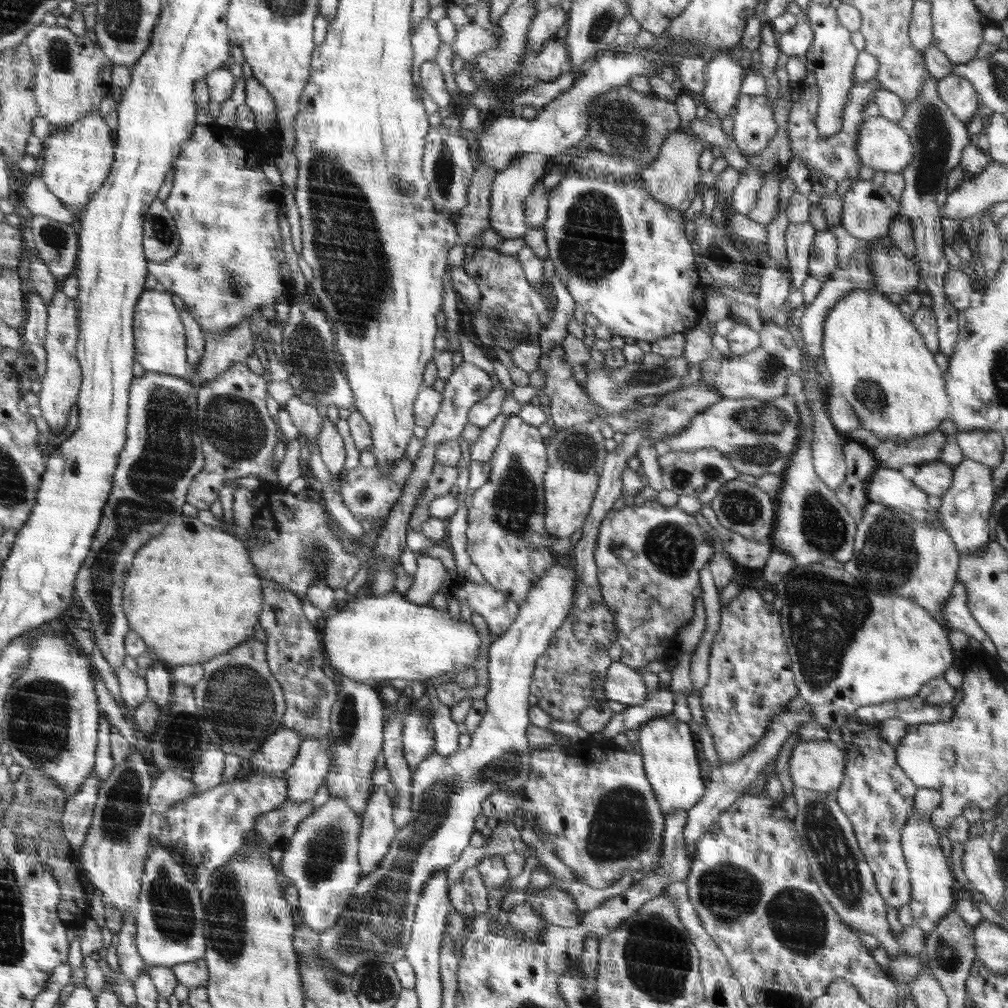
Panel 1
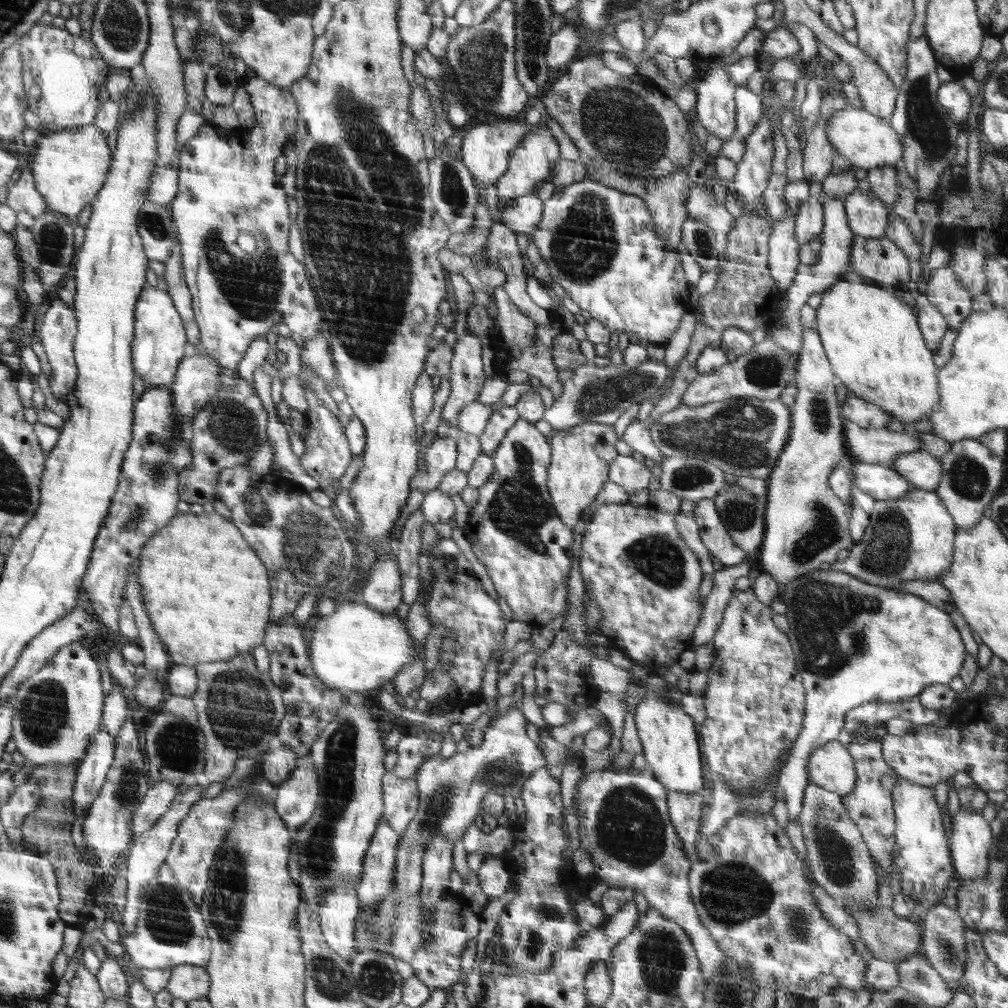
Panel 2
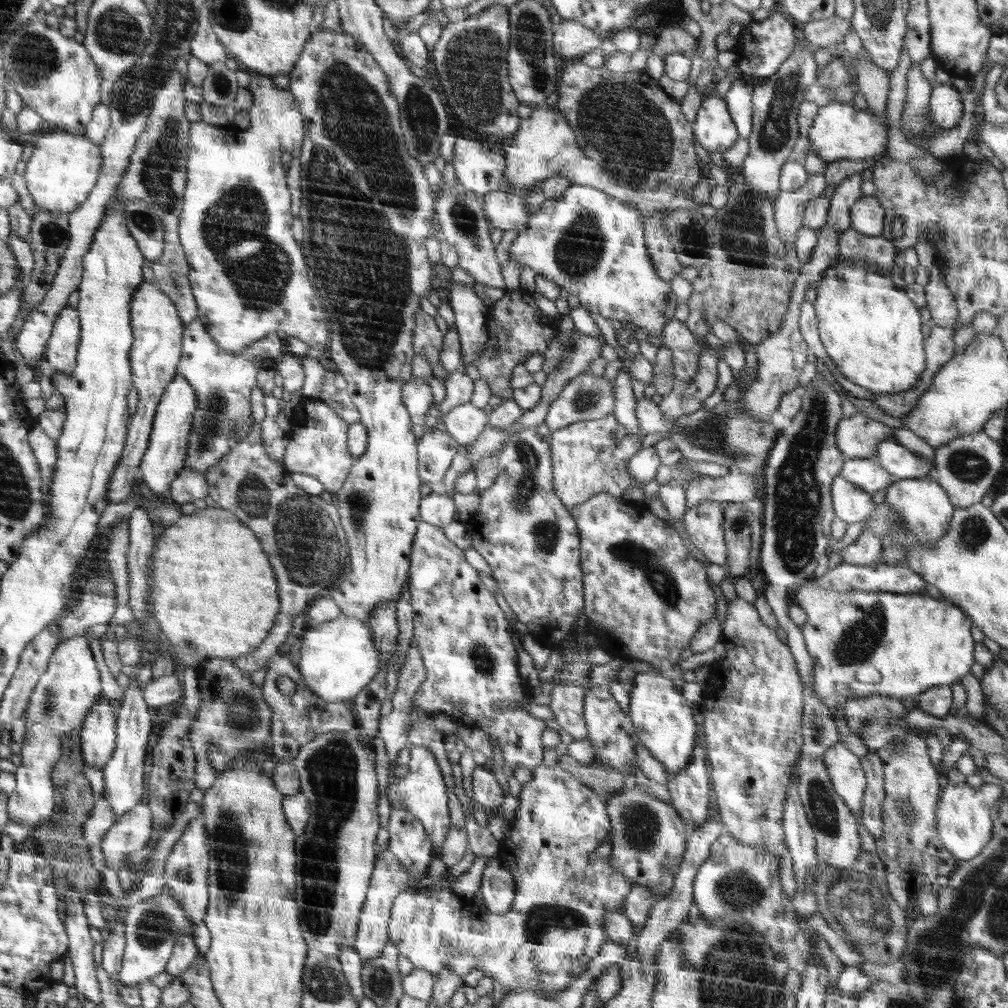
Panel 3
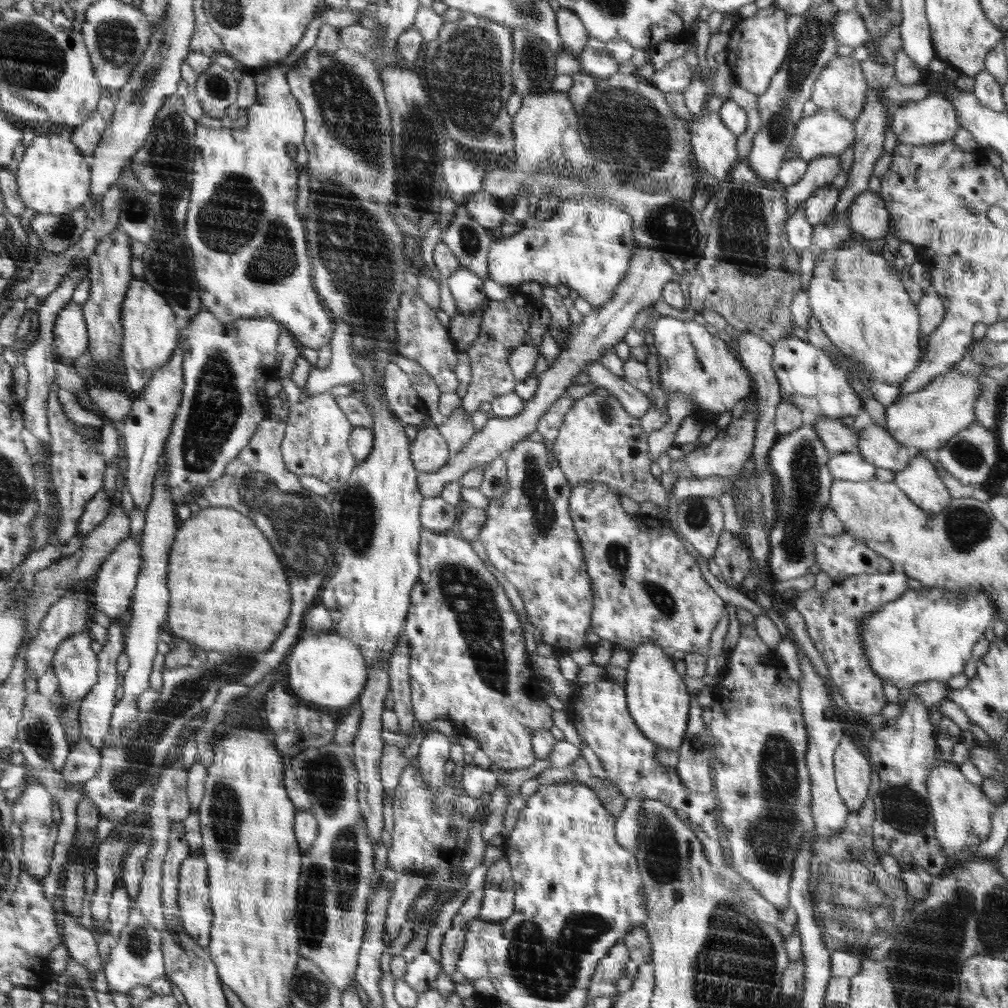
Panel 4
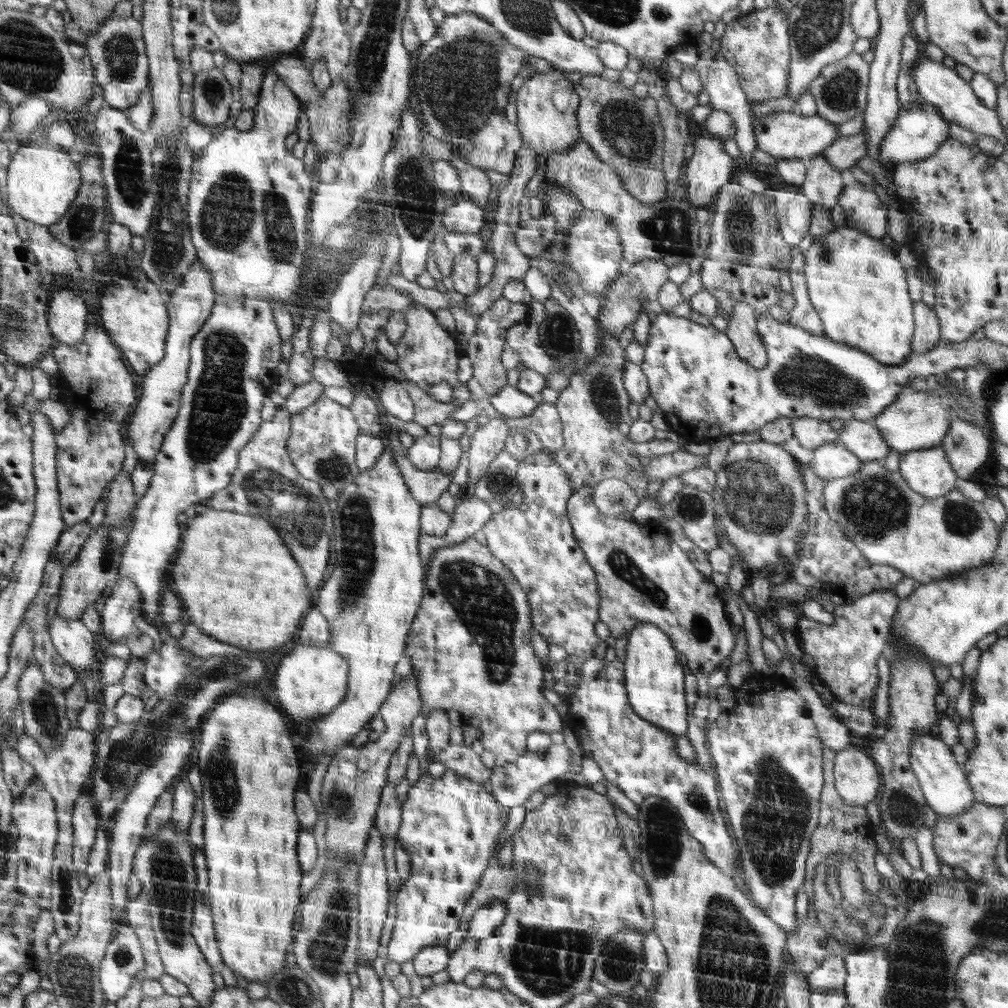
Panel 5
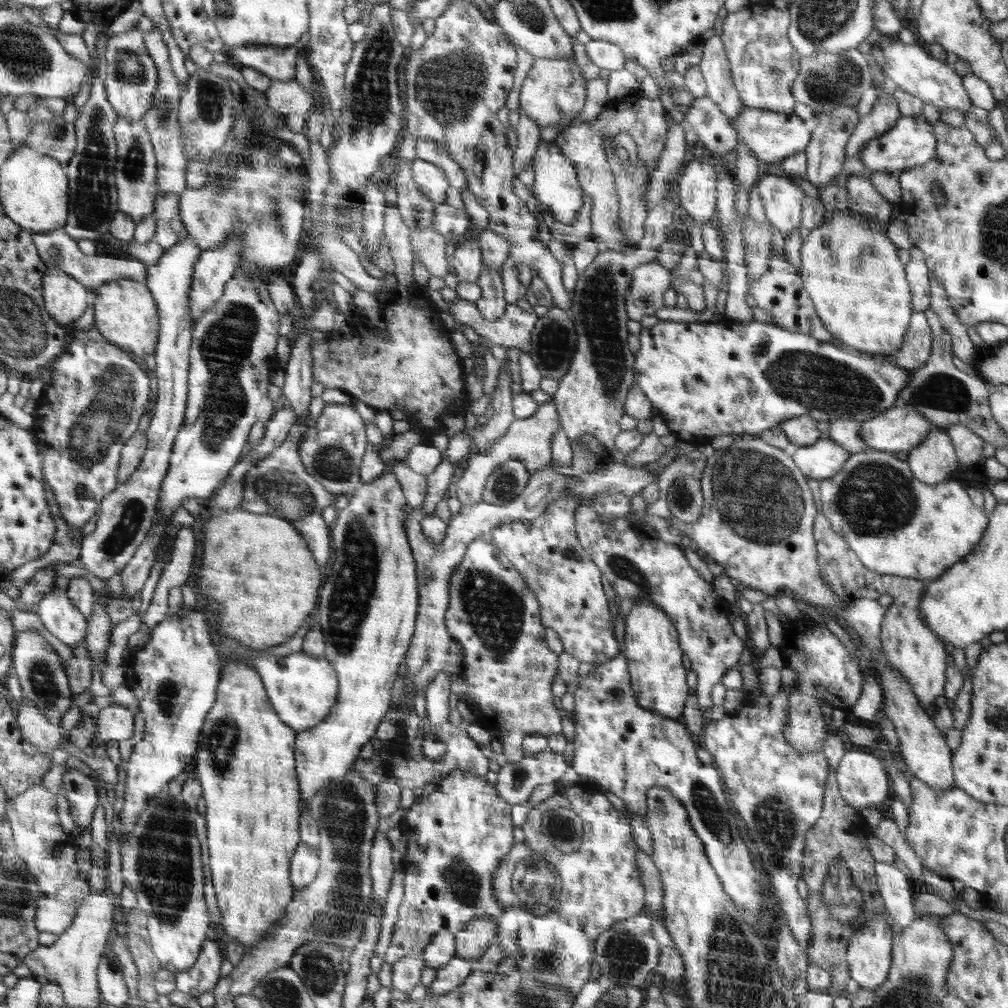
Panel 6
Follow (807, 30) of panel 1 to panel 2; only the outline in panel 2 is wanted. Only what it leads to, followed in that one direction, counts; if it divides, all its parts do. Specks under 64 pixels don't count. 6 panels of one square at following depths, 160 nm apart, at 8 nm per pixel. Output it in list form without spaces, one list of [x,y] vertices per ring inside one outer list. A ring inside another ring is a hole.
[[[784,25],[770,31],[756,56],[760,63],[772,63],[780,58],[794,59],[801,51],[798,39]]]

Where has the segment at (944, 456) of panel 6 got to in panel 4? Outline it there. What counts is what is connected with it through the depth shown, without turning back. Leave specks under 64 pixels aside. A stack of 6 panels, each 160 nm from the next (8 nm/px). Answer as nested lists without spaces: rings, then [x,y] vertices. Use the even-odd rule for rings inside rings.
[[[912,456],[908,466],[895,473],[893,481],[916,506],[928,514],[942,512],[952,499],[930,457]]]

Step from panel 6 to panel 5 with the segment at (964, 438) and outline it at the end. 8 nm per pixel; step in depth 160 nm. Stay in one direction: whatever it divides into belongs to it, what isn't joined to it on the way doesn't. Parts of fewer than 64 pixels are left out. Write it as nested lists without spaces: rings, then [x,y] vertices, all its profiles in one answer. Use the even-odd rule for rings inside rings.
[[[955,415],[940,446],[957,478],[968,479],[988,460],[990,444],[982,427],[963,416]]]

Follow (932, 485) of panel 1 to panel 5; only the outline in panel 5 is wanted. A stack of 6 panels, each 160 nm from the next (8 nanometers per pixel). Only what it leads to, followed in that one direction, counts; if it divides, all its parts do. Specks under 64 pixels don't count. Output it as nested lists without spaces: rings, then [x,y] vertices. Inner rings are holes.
[[[871,420],[845,421],[844,428],[839,430],[838,442],[861,461],[884,462],[888,453],[892,451]]]

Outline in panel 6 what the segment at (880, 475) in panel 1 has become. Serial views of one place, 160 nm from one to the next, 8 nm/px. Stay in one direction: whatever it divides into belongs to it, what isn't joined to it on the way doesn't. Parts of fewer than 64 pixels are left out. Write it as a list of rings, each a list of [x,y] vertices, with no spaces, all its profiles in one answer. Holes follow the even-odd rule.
[[[823,436],[812,445],[799,447],[792,458],[808,478],[821,481],[838,474],[850,456],[842,446]]]

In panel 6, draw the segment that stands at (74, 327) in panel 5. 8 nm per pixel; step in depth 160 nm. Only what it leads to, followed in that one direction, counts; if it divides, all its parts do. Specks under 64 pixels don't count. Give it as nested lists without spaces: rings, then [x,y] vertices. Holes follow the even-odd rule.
[[[51,268],[44,278],[45,310],[62,328],[70,329],[90,303],[88,287],[61,270]]]

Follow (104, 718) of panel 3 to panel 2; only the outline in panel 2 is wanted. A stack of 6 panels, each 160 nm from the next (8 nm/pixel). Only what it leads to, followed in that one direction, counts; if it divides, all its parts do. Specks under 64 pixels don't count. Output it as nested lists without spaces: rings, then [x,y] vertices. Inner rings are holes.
[[[102,724],[97,734],[91,738],[85,760],[76,768],[76,783],[72,796],[76,819],[84,817],[92,802],[98,797],[110,770],[114,753],[115,738],[106,732]]]

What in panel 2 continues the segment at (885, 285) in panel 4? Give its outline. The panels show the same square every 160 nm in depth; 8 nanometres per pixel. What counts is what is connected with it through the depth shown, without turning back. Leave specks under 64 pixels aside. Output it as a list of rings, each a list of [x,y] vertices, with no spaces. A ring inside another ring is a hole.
[[[847,271],[843,278],[822,293],[820,307],[816,310],[816,332],[836,382],[843,384],[849,394],[883,408],[891,414],[891,418],[909,429],[913,422],[928,419],[939,403],[938,369],[933,362],[933,353],[926,347],[912,308],[890,291],[852,271]]]

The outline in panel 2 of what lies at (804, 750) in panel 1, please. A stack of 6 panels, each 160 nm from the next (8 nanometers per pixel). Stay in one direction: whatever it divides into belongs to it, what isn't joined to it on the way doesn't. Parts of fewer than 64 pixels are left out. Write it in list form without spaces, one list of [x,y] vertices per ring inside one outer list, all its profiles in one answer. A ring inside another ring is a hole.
[[[840,741],[825,742],[814,749],[807,762],[808,783],[846,796],[856,788],[854,759]]]

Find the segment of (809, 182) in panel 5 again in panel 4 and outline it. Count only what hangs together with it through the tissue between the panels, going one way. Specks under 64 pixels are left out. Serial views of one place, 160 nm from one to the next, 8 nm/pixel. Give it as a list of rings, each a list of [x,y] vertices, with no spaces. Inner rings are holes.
[[[832,185],[820,187],[810,198],[804,201],[806,220],[814,227],[829,222],[835,215],[835,206],[839,199],[838,189]]]

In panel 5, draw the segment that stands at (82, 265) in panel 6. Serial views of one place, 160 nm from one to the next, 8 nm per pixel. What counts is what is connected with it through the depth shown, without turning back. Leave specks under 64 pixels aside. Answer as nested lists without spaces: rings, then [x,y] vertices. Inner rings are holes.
[[[9,210],[17,225],[17,234],[25,241],[26,246],[38,257],[38,264],[52,274],[78,272],[78,253],[70,246],[54,238],[48,227],[30,222]]]

